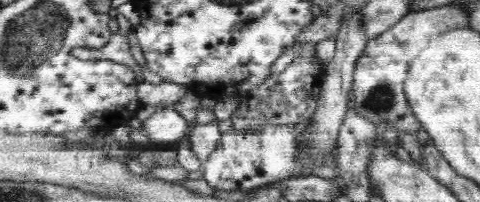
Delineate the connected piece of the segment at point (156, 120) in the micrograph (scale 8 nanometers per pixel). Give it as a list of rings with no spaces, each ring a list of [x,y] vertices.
[[[173,107],[156,112],[142,124],[142,131],[151,141],[169,144],[182,141],[188,131],[188,122]]]

